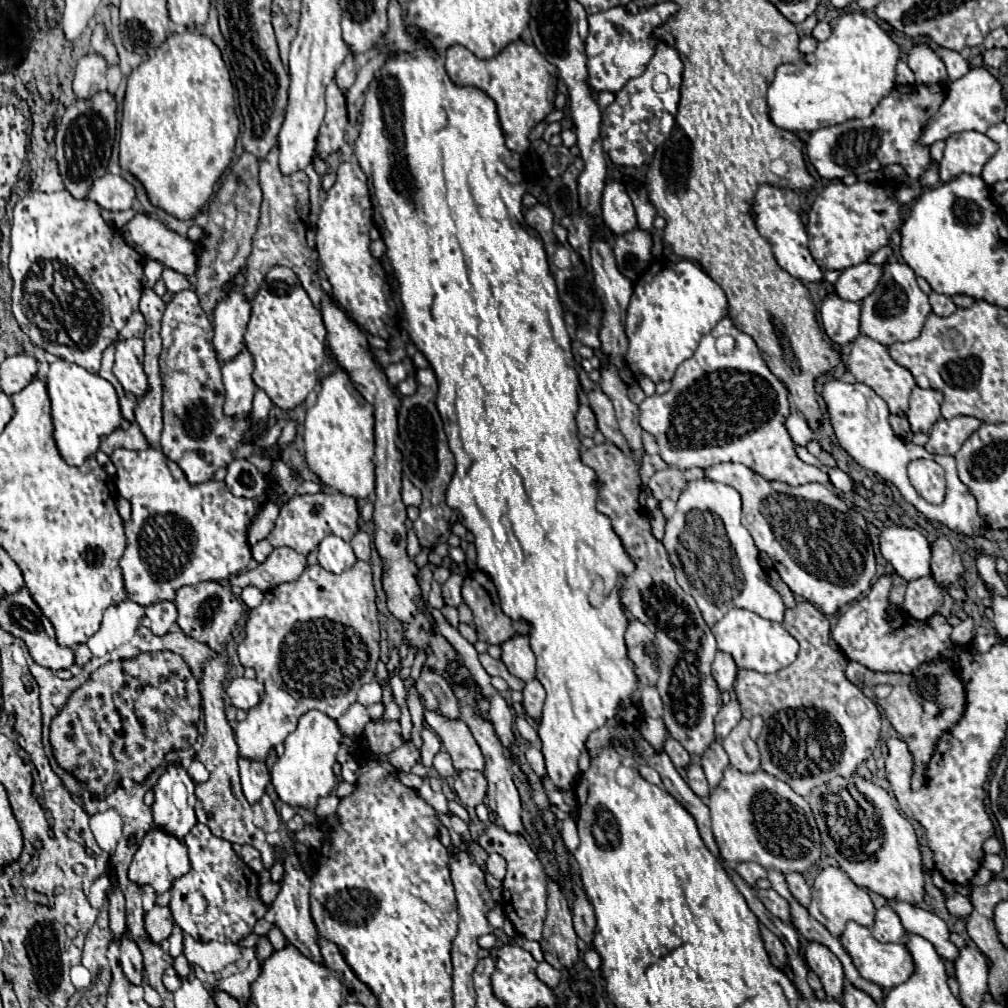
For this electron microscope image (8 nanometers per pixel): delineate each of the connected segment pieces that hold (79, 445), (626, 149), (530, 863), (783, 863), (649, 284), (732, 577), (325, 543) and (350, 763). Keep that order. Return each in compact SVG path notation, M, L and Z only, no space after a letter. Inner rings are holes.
M61 358L49 366L45 380L51 398L51 416L57 448L69 466L81 466L89 456L93 456L99 450L103 438L121 428L123 416L119 410L117 392L99 374L93 374Z
M659 42L645 74L629 80L615 94L615 102L603 110L603 122L601 122L603 150L611 156L615 164L629 164L639 168L647 160L647 156L651 156L657 150L657 146L661 146L669 138L677 114L681 72L683 62L677 56L677 50L667 46L665 42ZM659 72L669 78L669 88L663 94L653 90L653 78Z
M491 824L479 836L479 844L485 852L497 852L507 860L507 874L503 878L503 910L507 918L511 918L515 930L521 936L529 940L541 940L545 912L547 912L547 876L537 854L523 836L509 834L505 828L497 824Z
M729 766L721 786L709 796L709 808L713 834L727 862L757 862L781 874L803 874L821 858L821 834L809 802L763 770L743 774Z
M659 260L641 276L627 310L627 366L651 380L671 380L677 366L693 356L703 334L729 316L725 292L691 260Z
M703 478L689 482L687 490L679 496L675 516L665 524L663 546L669 552L669 560L677 572L677 584L695 598L707 626L717 624L731 608L745 608L759 614L761 618L783 622L783 600L771 588L769 578L759 564L759 550L747 528L741 524L741 498L735 488Z
M325 536L319 544L319 564L333 574L341 574L343 570L351 568L357 562L353 548L349 542L341 540L339 536Z
M353 758L353 760L347 760L343 766L341 766L341 778L349 784L355 784L357 782L357 776L359 776L359 762Z

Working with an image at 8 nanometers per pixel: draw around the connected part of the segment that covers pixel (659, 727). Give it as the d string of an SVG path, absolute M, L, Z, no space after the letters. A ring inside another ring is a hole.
M643 718L641 736L659 752L663 748L663 740L667 736L665 722L663 720L655 720L655 718Z

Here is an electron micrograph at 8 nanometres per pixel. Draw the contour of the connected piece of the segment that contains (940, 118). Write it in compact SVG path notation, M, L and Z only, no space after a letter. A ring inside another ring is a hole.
M973 66L963 78L949 84L947 98L941 110L937 112L937 116L933 116L927 122L923 136L921 136L921 144L931 146L935 140L949 138L953 132L963 132L963 130L987 132L989 126L1003 122L1005 106L1007 104L1003 100L1003 84L985 66Z

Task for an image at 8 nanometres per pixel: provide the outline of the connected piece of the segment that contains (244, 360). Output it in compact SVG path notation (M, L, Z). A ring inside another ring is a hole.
M243 348L233 360L221 362L223 384L225 384L225 414L229 416L247 416L251 412L251 402L255 394L255 384L251 378L253 356Z

